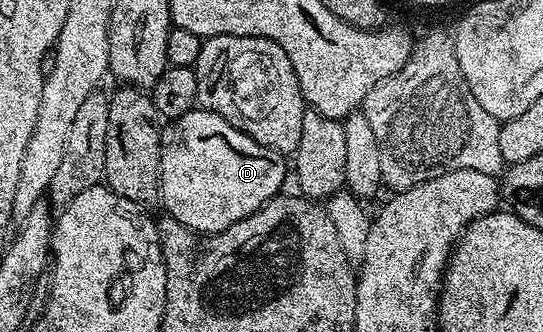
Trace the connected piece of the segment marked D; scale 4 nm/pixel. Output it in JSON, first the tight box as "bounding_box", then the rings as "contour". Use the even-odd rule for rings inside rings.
{"bounding_box":[160,107,285,234],"contour":[[[199,107],[191,109],[186,115],[175,118],[171,122],[169,129],[165,128],[162,133],[160,143],[160,197],[166,208],[167,216],[173,217],[178,223],[182,223],[188,229],[193,229],[196,233],[210,234],[220,233],[226,227],[230,227],[234,223],[238,223],[242,219],[246,219],[255,209],[261,209],[265,203],[272,200],[281,192],[280,189],[284,185],[284,161],[285,158],[281,154],[276,153],[273,149],[267,149],[266,146],[260,145],[254,139],[250,139],[250,135],[246,135],[242,131],[238,131],[226,119],[222,119],[218,114],[210,112],[209,109],[201,109]]]}

